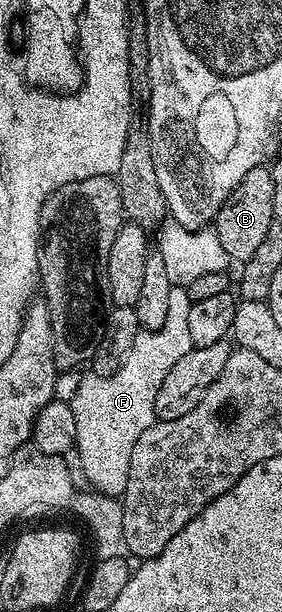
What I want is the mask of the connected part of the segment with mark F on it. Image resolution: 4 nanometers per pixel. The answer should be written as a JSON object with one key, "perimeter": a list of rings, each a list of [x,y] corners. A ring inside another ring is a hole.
{"perimeter":[[[171,286],[168,293],[168,317],[155,331],[139,330],[128,357],[112,373],[112,377],[96,377],[92,373],[78,383],[74,396],[68,399],[76,417],[74,447],[79,453],[87,484],[95,492],[120,497],[128,489],[128,469],[132,461],[132,445],[156,422],[156,393],[168,377],[168,369],[195,346],[188,334],[188,309],[191,302],[186,288]]]}

